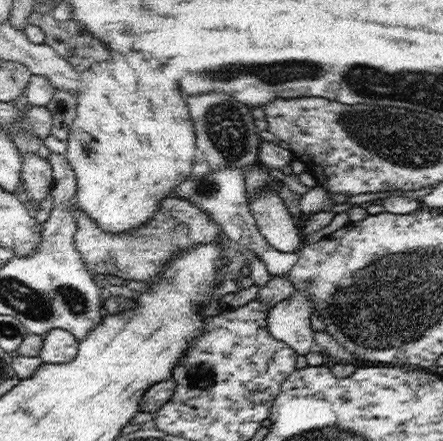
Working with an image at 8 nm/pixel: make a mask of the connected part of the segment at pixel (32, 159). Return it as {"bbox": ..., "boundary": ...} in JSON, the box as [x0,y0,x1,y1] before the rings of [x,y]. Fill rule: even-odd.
{"bbox":[21,154,53,203],"boundary":[[[25,154],[21,164],[21,180],[25,188],[24,201],[40,203],[48,196],[53,182],[53,170],[48,159],[39,154]]]}

